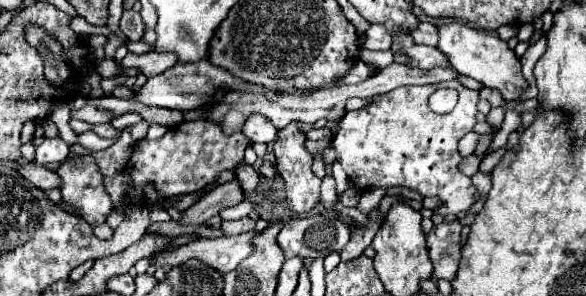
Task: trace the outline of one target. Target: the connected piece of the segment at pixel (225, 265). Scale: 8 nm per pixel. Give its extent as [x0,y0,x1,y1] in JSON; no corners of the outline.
[152,231,254,275]

